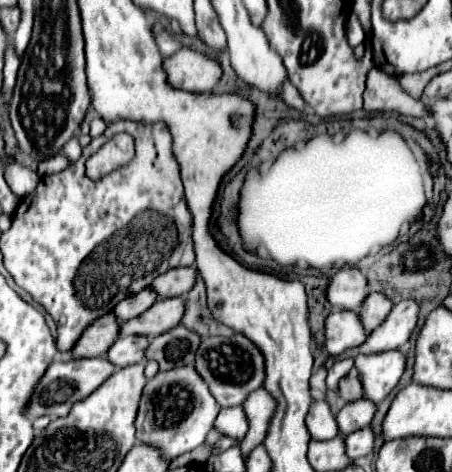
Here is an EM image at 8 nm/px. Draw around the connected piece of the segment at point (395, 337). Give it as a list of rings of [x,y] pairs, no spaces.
[[[406,299],[396,303],[392,315],[388,315],[388,321],[384,321],[380,329],[374,329],[368,341],[360,349],[352,349],[352,353],[332,357],[332,361],[328,361],[328,367],[342,357],[356,357],[356,353],[378,353],[378,351],[398,349],[412,337],[418,325],[418,315],[420,315],[420,303],[416,299]]]

